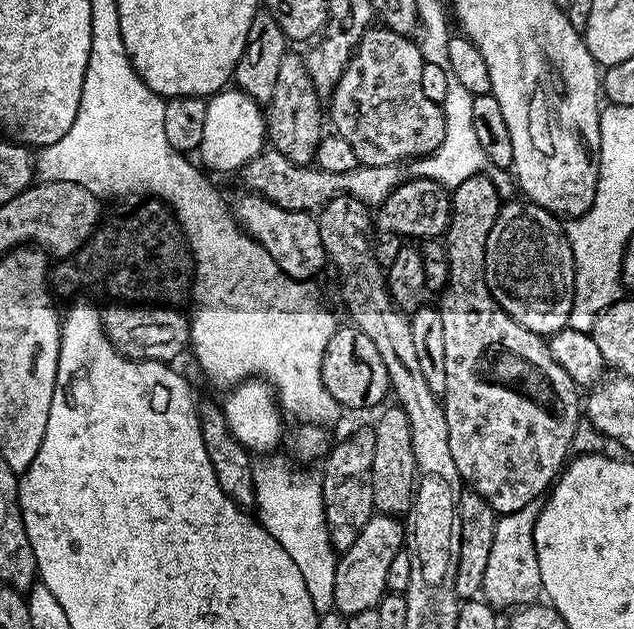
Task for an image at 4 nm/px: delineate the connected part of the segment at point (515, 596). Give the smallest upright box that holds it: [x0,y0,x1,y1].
[481,503,542,609]

